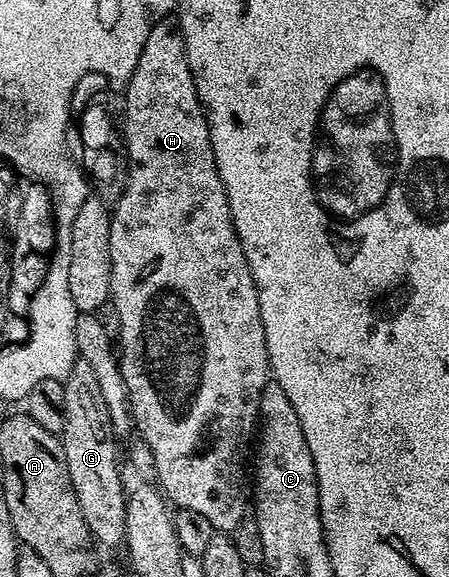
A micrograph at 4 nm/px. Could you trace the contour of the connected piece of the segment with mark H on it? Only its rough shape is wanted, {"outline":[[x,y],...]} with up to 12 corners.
{"outline":[[178,23],[123,93],[111,307],[174,507],[233,532],[271,380]]}

